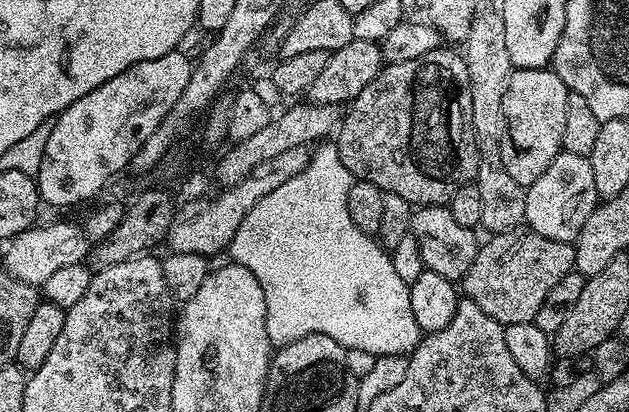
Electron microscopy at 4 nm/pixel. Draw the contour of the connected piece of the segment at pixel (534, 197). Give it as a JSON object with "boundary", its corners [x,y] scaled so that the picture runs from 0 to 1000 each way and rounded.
{"boundary":[[[893,364],[881,383],[881,393],[874,393],[868,422],[862,422],[855,442],[838,449],[833,478],[836,481],[833,529],[838,551],[868,578],[909,592],[919,578],[925,549],[932,549],[932,529],[938,529],[951,493],[944,461],[944,403],[938,403],[933,379],[906,374]]]}

